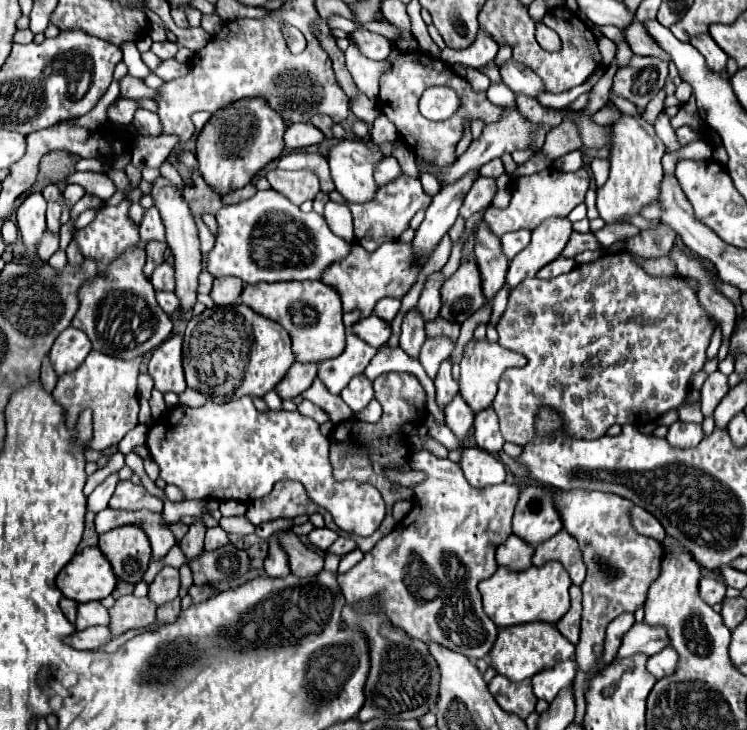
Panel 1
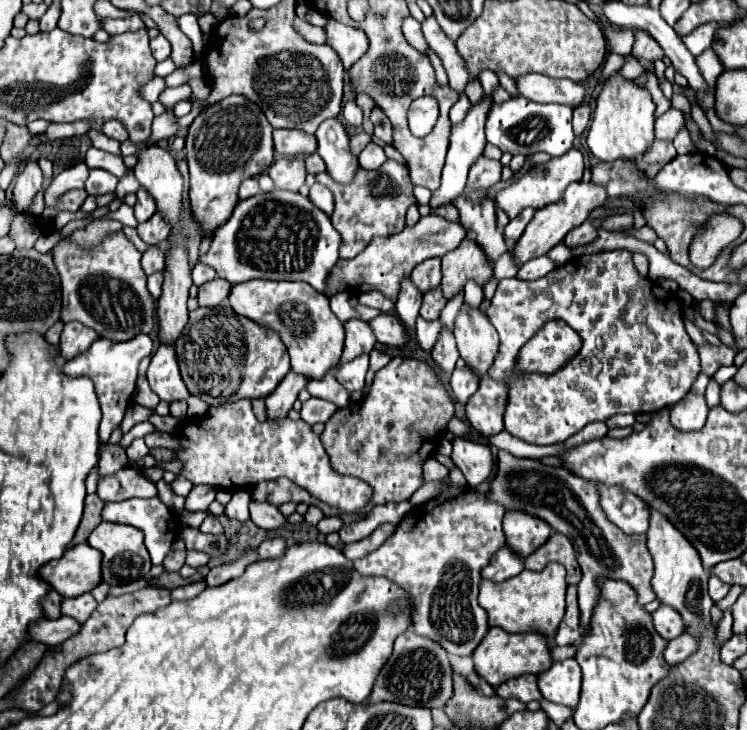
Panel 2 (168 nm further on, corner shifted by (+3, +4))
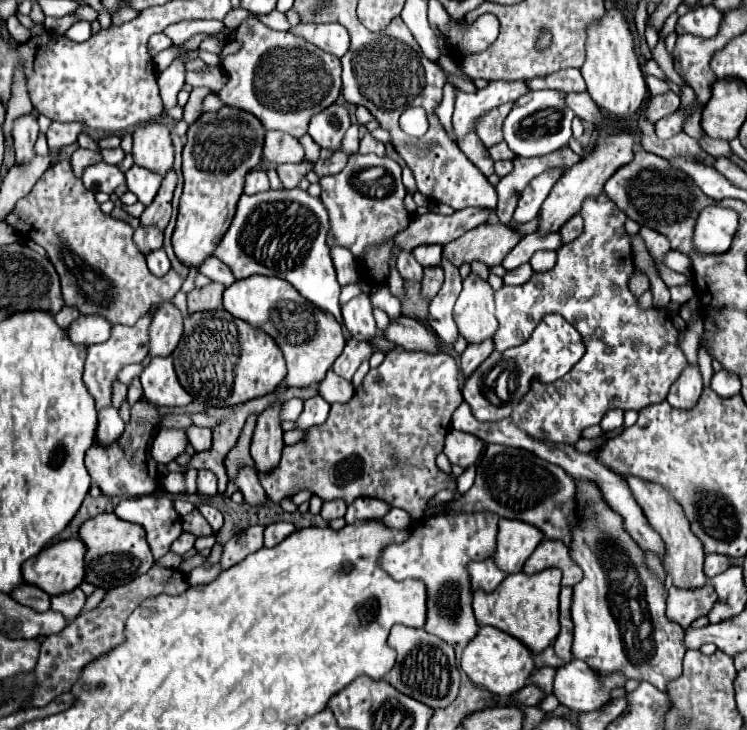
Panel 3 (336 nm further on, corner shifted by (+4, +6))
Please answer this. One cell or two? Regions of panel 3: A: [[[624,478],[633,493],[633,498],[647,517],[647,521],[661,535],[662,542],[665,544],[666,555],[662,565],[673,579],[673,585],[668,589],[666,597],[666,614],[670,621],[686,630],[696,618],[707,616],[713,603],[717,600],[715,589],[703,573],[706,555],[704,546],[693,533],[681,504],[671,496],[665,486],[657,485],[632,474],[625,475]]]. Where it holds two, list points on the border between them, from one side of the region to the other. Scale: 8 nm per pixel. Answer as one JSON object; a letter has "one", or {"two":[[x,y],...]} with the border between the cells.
{"A":{"two":[[708,582],[696,588],[673,585]]}}

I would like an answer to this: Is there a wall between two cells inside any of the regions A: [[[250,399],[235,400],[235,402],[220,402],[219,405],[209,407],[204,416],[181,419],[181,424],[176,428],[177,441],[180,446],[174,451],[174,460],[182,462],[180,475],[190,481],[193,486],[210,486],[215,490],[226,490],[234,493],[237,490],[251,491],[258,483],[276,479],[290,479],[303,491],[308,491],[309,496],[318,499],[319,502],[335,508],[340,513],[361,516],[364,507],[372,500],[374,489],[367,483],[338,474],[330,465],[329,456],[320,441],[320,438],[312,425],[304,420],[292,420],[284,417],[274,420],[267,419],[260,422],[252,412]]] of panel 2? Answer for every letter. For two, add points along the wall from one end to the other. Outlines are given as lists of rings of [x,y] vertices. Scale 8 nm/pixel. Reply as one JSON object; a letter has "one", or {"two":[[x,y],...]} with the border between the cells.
{"A":"one"}

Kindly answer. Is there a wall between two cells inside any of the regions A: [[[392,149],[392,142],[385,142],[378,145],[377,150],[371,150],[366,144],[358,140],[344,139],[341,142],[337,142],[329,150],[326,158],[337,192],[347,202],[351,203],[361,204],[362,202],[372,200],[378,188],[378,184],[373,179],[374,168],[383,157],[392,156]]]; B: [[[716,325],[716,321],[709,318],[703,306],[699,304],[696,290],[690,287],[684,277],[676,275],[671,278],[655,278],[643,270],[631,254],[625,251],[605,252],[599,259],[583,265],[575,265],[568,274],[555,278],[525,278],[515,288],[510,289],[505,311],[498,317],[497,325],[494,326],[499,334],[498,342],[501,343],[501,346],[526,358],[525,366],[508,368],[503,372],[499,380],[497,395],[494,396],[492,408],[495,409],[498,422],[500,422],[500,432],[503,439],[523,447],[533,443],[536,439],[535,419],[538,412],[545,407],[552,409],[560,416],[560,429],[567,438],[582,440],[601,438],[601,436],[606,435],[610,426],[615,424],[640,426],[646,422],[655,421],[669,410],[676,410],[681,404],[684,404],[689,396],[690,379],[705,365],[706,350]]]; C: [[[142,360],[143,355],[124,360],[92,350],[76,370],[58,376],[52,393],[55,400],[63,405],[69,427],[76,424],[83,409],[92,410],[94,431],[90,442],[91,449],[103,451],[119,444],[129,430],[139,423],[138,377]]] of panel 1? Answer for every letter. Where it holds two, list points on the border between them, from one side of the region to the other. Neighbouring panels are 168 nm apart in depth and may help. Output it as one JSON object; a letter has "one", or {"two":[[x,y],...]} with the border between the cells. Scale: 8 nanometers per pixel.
{"A":"one","B":"one","C":"one"}

